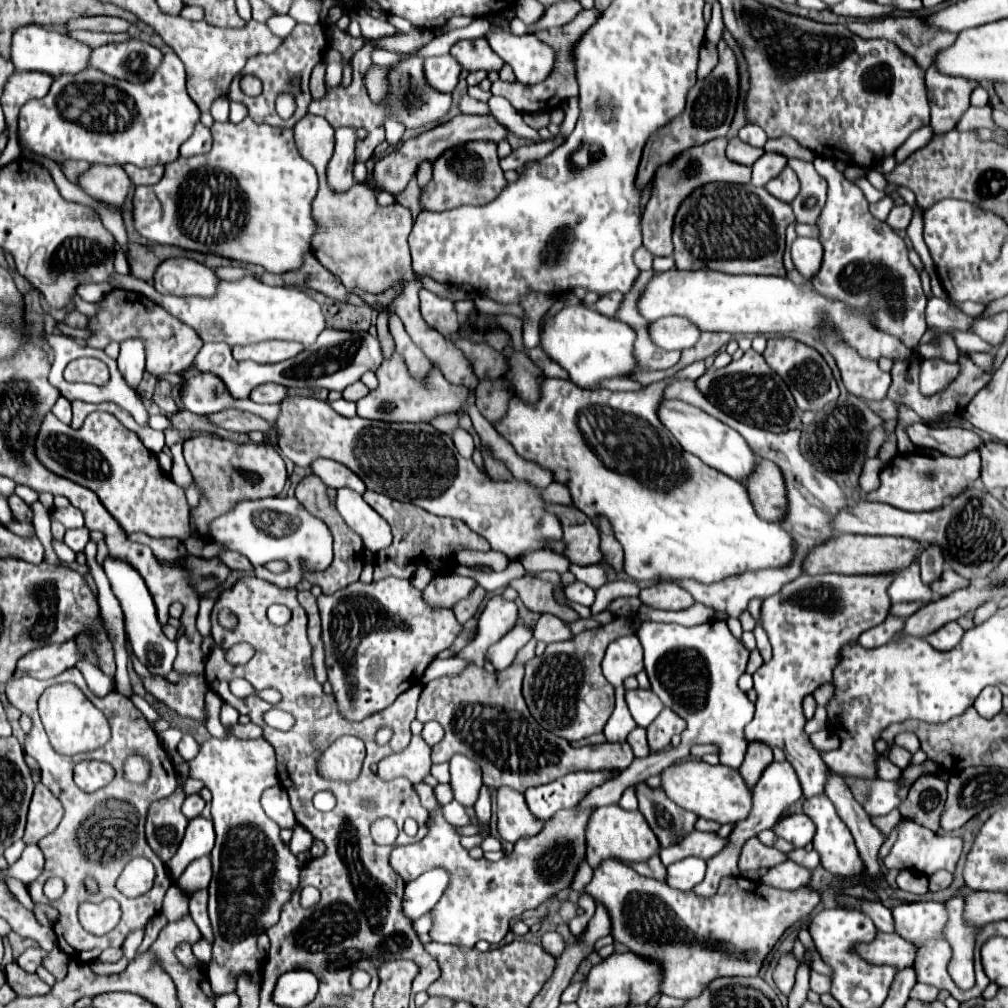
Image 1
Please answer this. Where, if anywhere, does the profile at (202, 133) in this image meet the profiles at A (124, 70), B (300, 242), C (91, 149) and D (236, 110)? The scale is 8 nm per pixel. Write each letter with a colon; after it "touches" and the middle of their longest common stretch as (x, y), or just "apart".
A: apart
B: touches (201, 153)
C: touches (188, 138)
D: apart

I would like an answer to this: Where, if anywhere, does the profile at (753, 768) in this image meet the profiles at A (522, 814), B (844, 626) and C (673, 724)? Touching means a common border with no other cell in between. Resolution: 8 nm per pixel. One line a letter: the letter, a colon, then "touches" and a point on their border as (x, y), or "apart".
A: apart
B: touches (761, 741)
C: apart

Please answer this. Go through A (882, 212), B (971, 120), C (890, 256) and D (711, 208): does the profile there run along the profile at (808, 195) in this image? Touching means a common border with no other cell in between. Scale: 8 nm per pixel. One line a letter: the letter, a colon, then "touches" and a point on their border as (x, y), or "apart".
A: apart
B: apart
C: touches (827, 189)
D: touches (793, 211)

